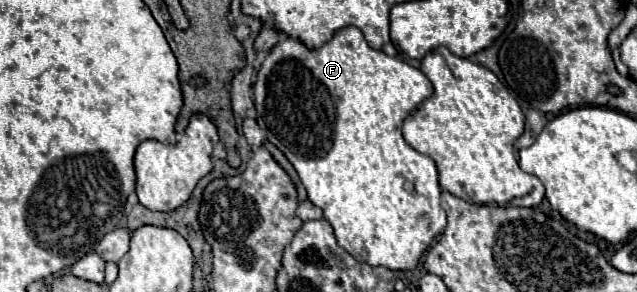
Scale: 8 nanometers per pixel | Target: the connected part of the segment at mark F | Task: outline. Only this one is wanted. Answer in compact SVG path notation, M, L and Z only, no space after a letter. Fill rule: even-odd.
M347 26L341 28L333 34L333 38L319 50L309 50L305 48L299 40L291 40L285 38L281 40L265 58L263 66L257 72L257 80L255 80L255 108L257 108L257 124L259 128L263 128L267 140L271 144L275 144L285 156L287 160L293 164L293 168L297 170L303 186L307 188L309 200L319 206L323 210L323 216L329 220L329 224L335 230L335 238L339 242L341 248L345 248L349 254L353 254L355 258L361 258L361 262L367 262L369 266L385 266L389 270L413 270L419 264L421 254L425 252L425 248L433 242L435 236L441 234L441 230L447 226L447 216L445 210L441 210L441 188L439 188L439 174L437 174L437 166L435 162L425 156L415 152L403 138L401 134L401 124L403 120L425 100L433 94L433 86L429 82L429 78L419 70L409 66L407 62L387 56L381 50L373 50L371 46L365 44L365 38L361 34L359 28L355 26Z

